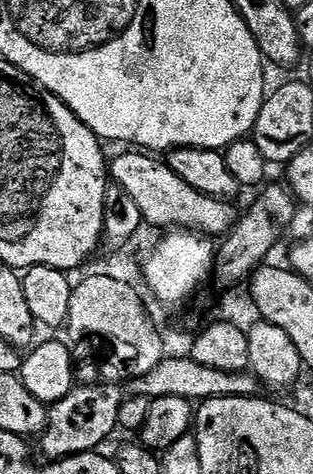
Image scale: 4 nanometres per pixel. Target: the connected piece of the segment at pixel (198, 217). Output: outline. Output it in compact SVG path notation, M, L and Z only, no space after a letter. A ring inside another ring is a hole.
M123 150L115 161L110 161L109 176L121 186L121 190L125 190L125 194L131 195L144 221L155 228L186 230L208 238L223 238L235 227L237 212L235 214L234 203L201 194L201 190L193 190L185 178L177 178L177 174L173 174L173 170L169 170L162 159L146 151Z

